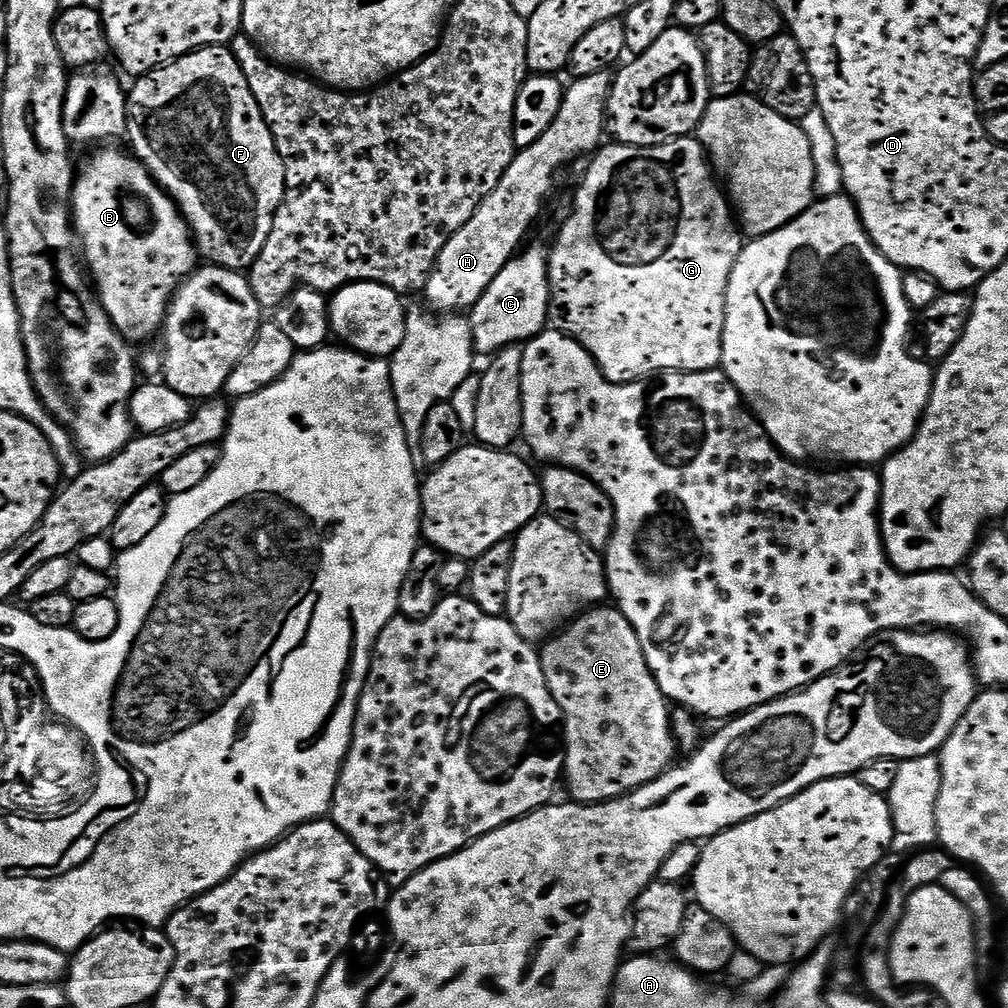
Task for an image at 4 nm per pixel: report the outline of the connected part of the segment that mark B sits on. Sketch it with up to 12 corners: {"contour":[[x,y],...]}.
{"contour":[[116,146],[75,173],[72,219],[125,340],[163,329],[198,253]]}

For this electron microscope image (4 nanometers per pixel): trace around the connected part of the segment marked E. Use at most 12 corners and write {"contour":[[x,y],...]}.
{"contour":[[618,608],[539,649],[562,780],[604,804],[673,767],[670,701]]}

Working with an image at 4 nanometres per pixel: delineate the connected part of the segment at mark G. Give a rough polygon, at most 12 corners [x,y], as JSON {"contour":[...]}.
{"contour":[[699,139],[608,142],[551,331],[633,384],[724,362],[746,240]]}

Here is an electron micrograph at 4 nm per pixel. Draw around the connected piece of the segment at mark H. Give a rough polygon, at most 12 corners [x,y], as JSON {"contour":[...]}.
{"contour":[[613,77],[573,79],[423,291],[476,305],[539,216],[556,171],[601,147]]}

